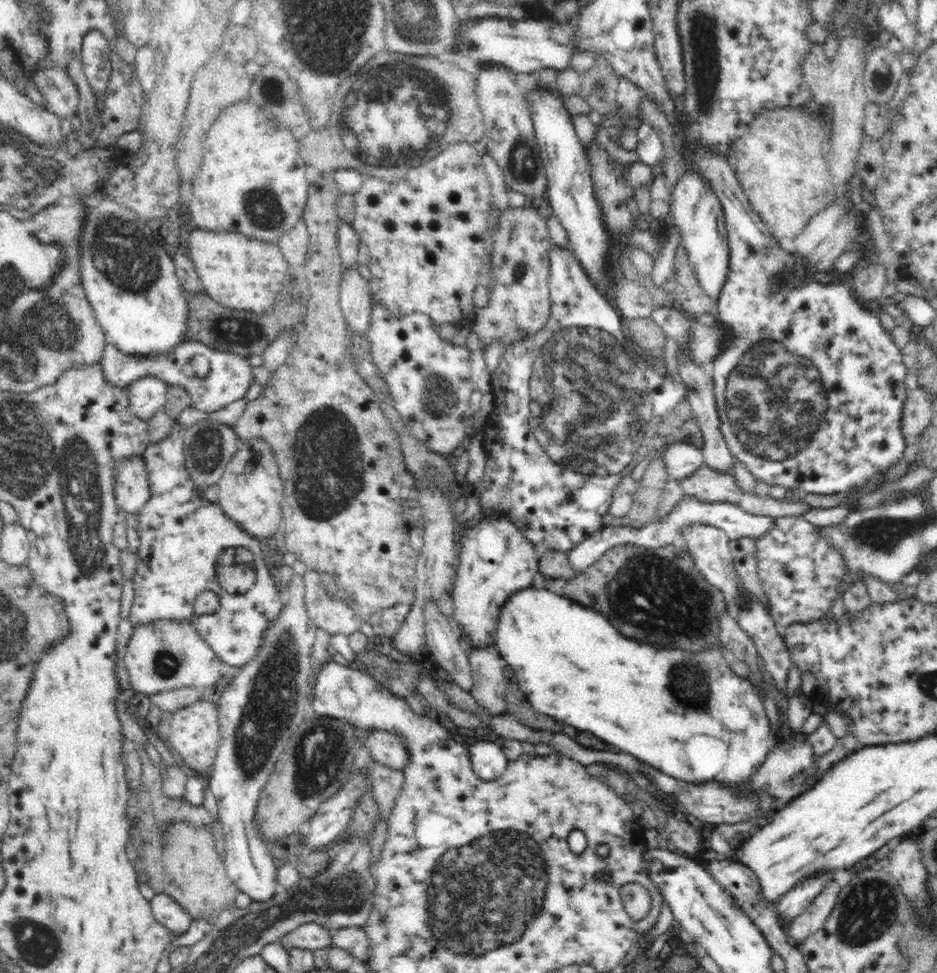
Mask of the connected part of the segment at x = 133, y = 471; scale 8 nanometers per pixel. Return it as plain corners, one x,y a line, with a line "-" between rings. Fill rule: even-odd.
126,457
115,466
114,495
117,506
127,512
128,516
136,515
150,498
150,485
143,457

